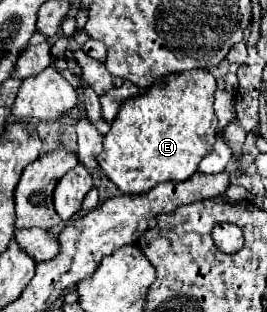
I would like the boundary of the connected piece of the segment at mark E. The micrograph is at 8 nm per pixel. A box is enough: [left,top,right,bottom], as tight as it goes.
[97,69,217,195]

